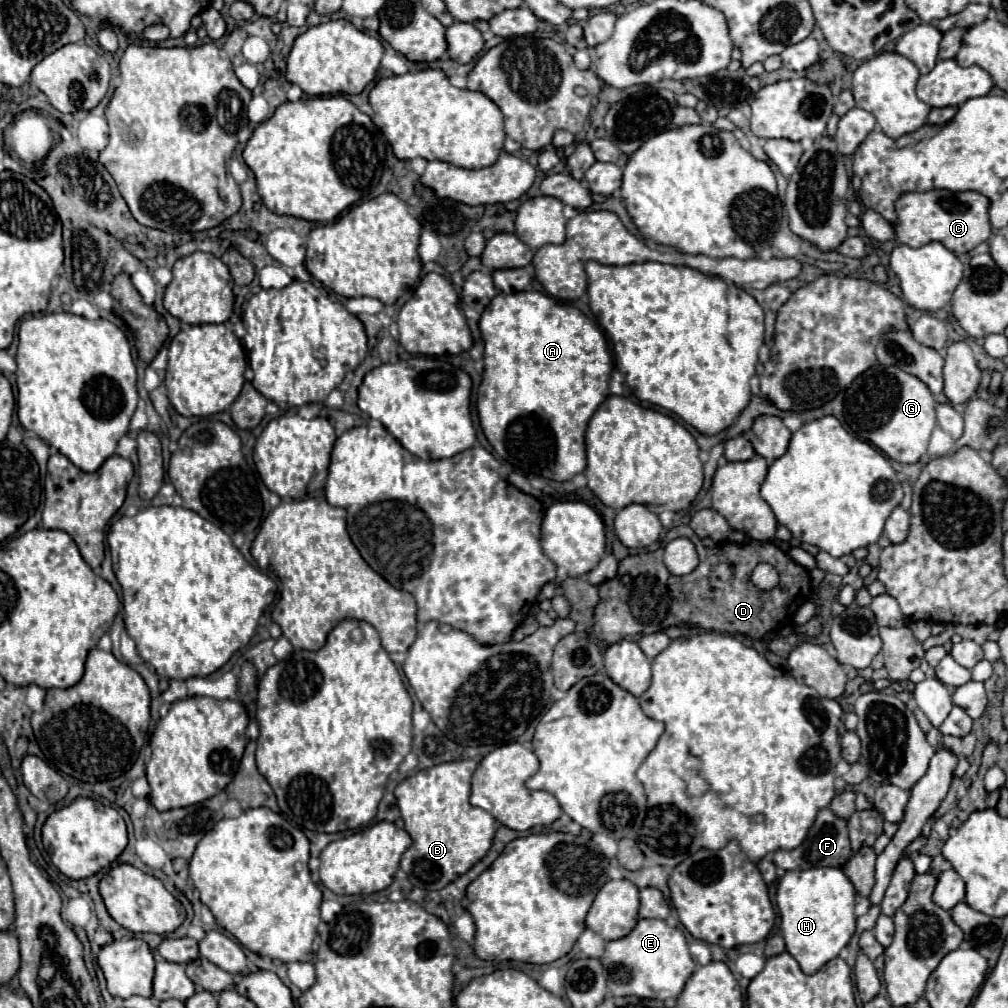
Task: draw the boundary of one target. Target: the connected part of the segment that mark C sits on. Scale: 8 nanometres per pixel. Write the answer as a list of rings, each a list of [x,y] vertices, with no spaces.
[[[925,191],[925,193],[905,193],[897,199],[897,241],[909,247],[921,247],[931,241],[943,243],[955,255],[973,251],[979,243],[991,237],[989,223],[989,199],[977,191]]]

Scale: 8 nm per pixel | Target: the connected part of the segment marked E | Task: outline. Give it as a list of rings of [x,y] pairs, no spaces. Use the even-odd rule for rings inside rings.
[[[641,919],[627,937],[609,941],[601,963],[609,973],[607,987],[613,995],[635,995],[661,1001],[679,997],[695,971],[695,961],[691,959],[683,931],[669,927],[663,919]]]

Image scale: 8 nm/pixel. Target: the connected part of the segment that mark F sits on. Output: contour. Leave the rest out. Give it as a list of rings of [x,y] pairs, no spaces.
[[[829,807],[821,809],[817,815],[817,821],[809,829],[807,839],[791,851],[775,851],[773,863],[783,869],[811,869],[811,867],[843,867],[849,857],[853,855],[847,835],[847,821],[839,819]]]

